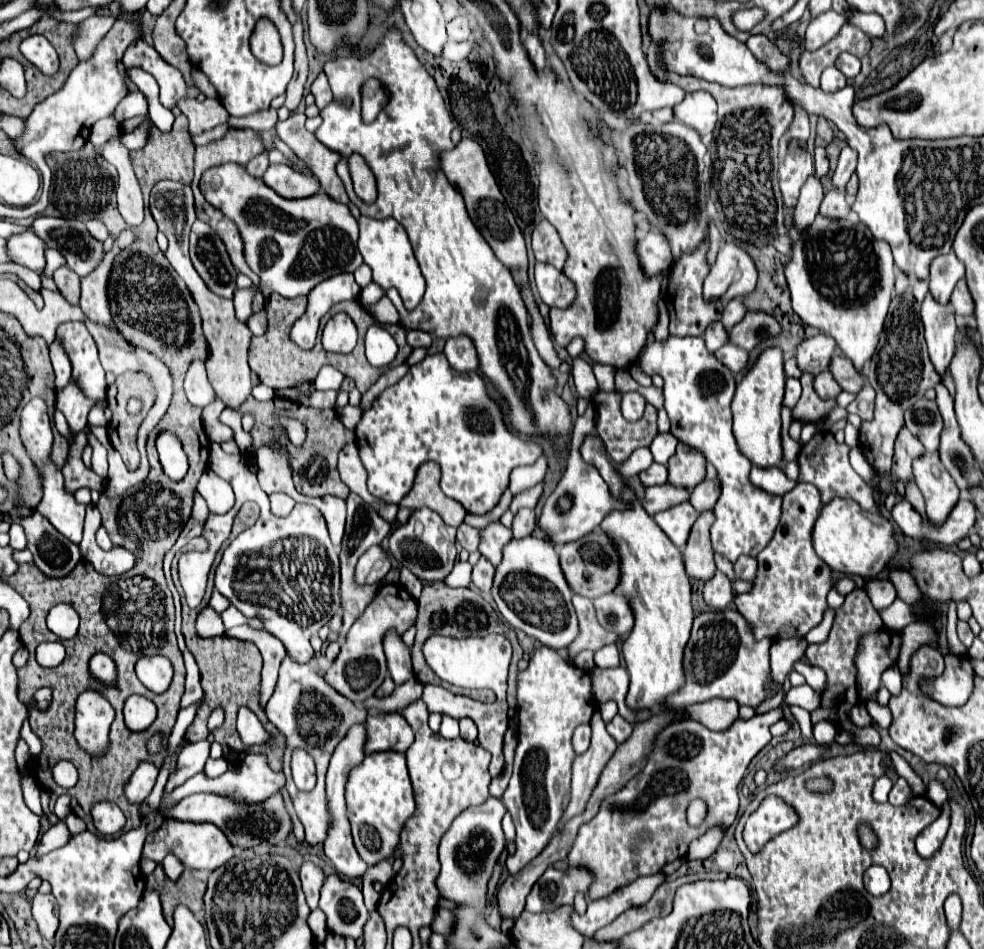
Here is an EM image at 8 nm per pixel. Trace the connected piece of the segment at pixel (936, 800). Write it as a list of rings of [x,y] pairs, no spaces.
[[[933,780],[929,784],[929,800],[933,804],[937,804],[937,806],[941,806],[947,800],[947,792],[945,792],[945,788],[943,788],[943,784],[939,780]]]

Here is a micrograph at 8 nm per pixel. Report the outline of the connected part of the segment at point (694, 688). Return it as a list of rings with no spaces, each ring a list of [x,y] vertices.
[[[721,610],[721,612],[703,612],[695,618],[691,638],[685,648],[685,688],[681,694],[673,694],[665,706],[691,706],[697,702],[705,702],[711,698],[733,698],[739,706],[757,708],[767,692],[763,686],[769,682],[769,646],[771,642],[753,642],[753,634],[749,634],[749,626],[737,610]]]

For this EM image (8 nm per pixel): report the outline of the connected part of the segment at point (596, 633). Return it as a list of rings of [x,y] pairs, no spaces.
[[[573,594],[573,606],[575,606],[577,616],[579,616],[581,634],[577,636],[577,642],[573,642],[573,646],[569,646],[569,658],[575,656],[581,650],[597,652],[599,648],[603,648],[607,644],[615,644],[619,640],[619,634],[607,632],[599,624],[597,614],[595,614],[595,606],[593,606],[593,602],[589,598]]]

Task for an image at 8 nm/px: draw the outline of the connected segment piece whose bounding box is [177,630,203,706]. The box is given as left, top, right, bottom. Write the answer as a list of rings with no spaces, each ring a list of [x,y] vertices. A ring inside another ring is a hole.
[[[179,630],[179,634],[177,634],[177,640],[179,640],[179,650],[183,652],[185,668],[187,668],[187,686],[185,686],[185,694],[183,694],[181,706],[189,706],[189,704],[193,704],[195,700],[199,700],[199,698],[203,696],[201,676],[199,676],[199,666],[197,666],[197,662],[193,660],[193,654],[191,654],[189,648],[185,646],[185,640],[183,640],[181,630]]]

